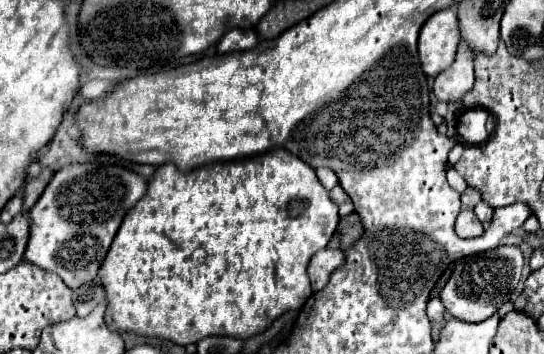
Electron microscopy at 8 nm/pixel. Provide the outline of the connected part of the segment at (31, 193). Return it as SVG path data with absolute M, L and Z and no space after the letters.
M44 168L36 180L26 184L26 188L24 188L24 214L28 214L28 210L38 202L38 198L42 196L44 188L50 182L50 178L52 178L52 170Z

